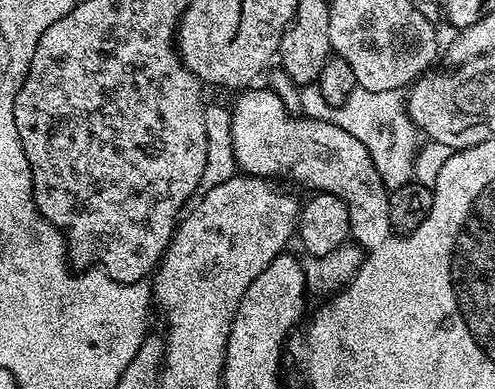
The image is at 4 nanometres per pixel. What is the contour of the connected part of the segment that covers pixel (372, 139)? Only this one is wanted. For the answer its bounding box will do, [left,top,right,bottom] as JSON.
[299,84,419,190]

